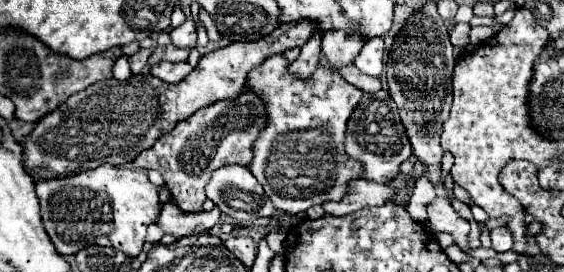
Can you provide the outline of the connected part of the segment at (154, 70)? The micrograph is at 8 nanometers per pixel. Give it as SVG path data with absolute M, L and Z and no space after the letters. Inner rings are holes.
M161 61L155 63L151 67L151 75L159 77L165 83L179 83L181 79L185 79L189 73L193 71L193 67L189 63L169 63L169 61Z

